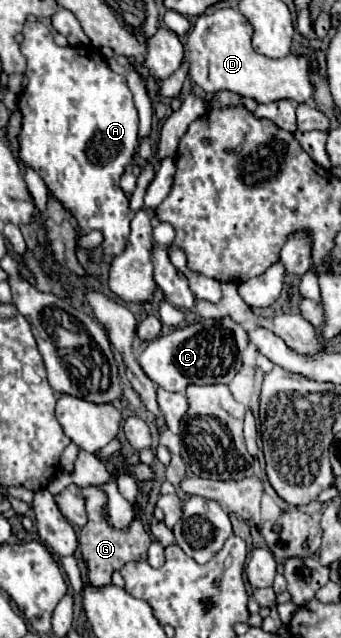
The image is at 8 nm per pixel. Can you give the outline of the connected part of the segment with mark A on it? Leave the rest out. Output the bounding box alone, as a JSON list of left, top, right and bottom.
[18,21,138,261]

